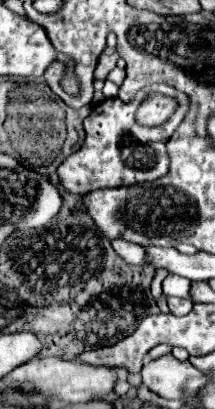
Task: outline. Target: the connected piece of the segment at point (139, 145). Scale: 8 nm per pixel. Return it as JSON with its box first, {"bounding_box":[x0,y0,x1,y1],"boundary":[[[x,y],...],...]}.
{"bounding_box":[58,84,184,194],"boundary":[[[150,84],[142,88],[134,102],[124,104],[118,98],[108,98],[94,106],[90,116],[84,120],[86,140],[82,148],[70,154],[62,166],[58,166],[60,186],[70,194],[88,194],[98,188],[120,188],[138,182],[152,182],[162,178],[168,172],[168,156],[166,156],[166,140],[178,128],[184,114],[172,114],[164,126],[144,128],[136,122],[138,106],[152,94],[160,92],[164,96],[174,98],[174,88],[166,84]]]}

